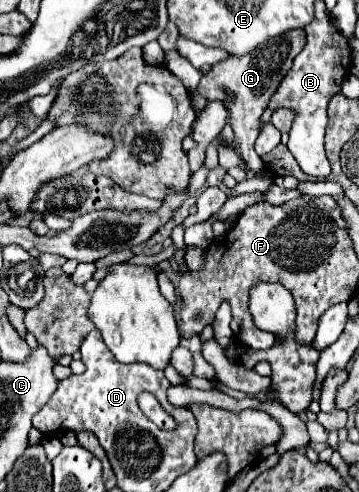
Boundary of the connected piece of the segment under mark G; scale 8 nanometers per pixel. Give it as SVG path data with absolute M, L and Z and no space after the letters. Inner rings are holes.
M304 29L286 31L284 35L278 35L278 37L270 39L270 41L266 41L262 47L258 47L256 51L252 51L252 53L248 53L244 57L232 55L230 59L222 61L222 63L216 63L212 67L212 71L206 73L204 79L198 83L196 91L204 99L220 99L220 101L224 101L226 109L234 115L234 119L230 119L232 129L234 129L234 143L232 145L240 147L242 159L248 163L248 167L252 171L266 169L264 163L262 163L262 159L254 151L254 141L256 141L256 137L260 133L258 131L260 115L266 109L270 95L276 91L276 87L284 79L286 71L290 69L294 57L304 49L304 45L306 45L306 33L304 33ZM226 91L232 91L236 95L234 103L226 103L226 95L224 95Z

